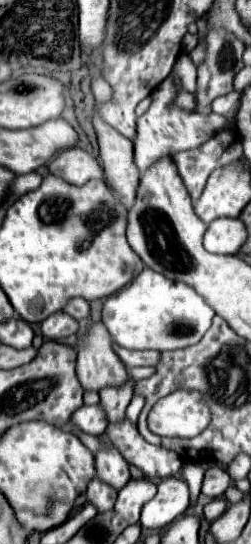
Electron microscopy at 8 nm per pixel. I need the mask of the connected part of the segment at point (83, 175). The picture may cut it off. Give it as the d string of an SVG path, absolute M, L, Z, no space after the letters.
M70 147L58 153L58 157L48 165L48 171L72 185L84 185L90 179L102 179L98 161L80 147Z

